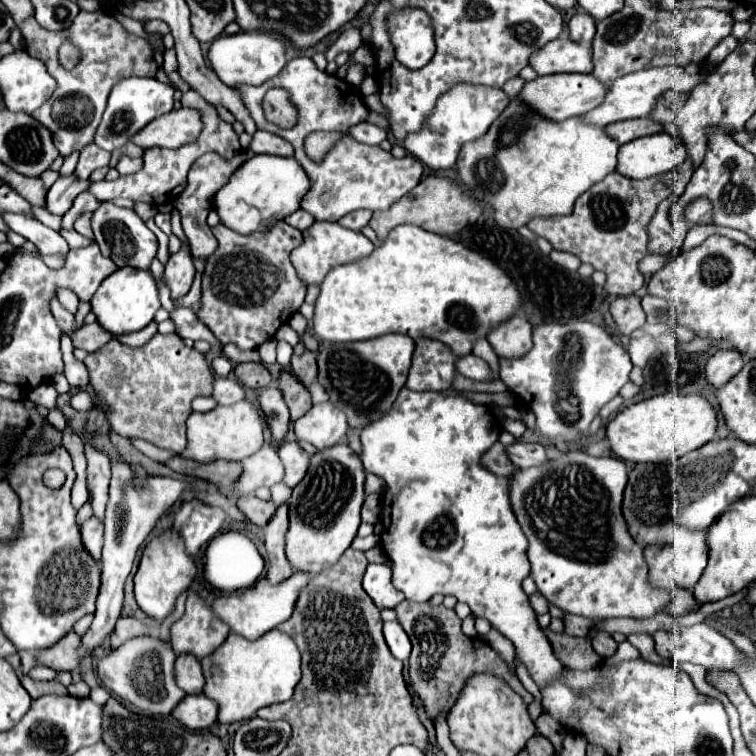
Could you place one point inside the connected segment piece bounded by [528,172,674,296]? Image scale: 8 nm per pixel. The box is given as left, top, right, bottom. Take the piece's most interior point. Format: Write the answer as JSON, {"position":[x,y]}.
{"position":[607,229]}

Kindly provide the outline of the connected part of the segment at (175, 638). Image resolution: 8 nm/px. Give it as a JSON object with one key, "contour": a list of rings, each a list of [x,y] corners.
{"contour":[[[198,594],[188,596],[184,616],[170,626],[172,650],[176,654],[194,654],[196,658],[212,654],[228,634],[230,628],[212,614]]]}

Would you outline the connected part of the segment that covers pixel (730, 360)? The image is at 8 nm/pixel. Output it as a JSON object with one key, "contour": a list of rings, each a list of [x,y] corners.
{"contour":[[[716,350],[706,362],[706,378],[710,386],[722,388],[744,366],[744,358],[736,350]]]}

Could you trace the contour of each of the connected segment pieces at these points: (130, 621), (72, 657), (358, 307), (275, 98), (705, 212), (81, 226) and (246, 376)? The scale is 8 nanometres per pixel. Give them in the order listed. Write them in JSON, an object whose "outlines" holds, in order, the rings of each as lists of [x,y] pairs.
{"outlines":[[[[120,616],[120,620],[116,622],[114,632],[110,634],[112,648],[118,648],[124,640],[128,640],[132,636],[140,636],[140,634],[152,634],[150,626],[136,620],[136,618],[132,618],[132,616]]],[[[68,632],[64,640],[58,640],[52,648],[46,648],[44,652],[36,654],[38,664],[48,666],[52,670],[74,670],[78,668],[78,656],[76,648],[80,644],[80,636],[76,632]]],[[[408,224],[396,226],[388,234],[386,242],[376,246],[368,258],[332,268],[326,280],[320,284],[320,290],[322,292],[314,312],[314,334],[320,340],[354,342],[378,338],[382,334],[404,334],[412,340],[440,340],[460,358],[472,354],[476,340],[486,338],[496,324],[516,316],[522,308],[522,298],[516,284],[492,260],[462,246],[460,242]]],[[[284,90],[266,92],[264,116],[272,124],[276,122],[282,128],[292,128],[292,124],[296,124],[296,108],[292,108],[292,100],[288,100],[288,92]]],[[[704,198],[692,200],[692,204],[688,204],[688,208],[684,210],[684,218],[690,224],[712,222],[712,204],[708,204],[708,200],[704,200]]],[[[86,212],[82,216],[78,216],[78,220],[74,222],[74,230],[84,234],[84,236],[90,236],[92,234],[92,226],[90,226],[90,218],[92,218],[92,212]]],[[[236,364],[234,374],[240,380],[240,384],[244,384],[244,388],[250,388],[250,390],[266,388],[274,380],[264,364]]]]}

